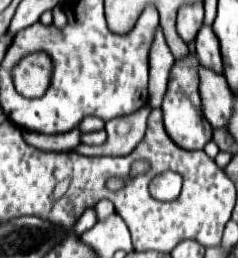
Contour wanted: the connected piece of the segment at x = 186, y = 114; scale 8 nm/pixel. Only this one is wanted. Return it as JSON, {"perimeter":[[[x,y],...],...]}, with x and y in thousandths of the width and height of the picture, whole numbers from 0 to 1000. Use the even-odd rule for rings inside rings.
{"perimeter":[[[790,205],[782,221],[739,229],[723,283],[714,283],[714,314],[706,314],[706,353],[689,368],[681,438],[689,438],[697,516],[765,578],[857,578],[857,562],[891,539],[891,492],[857,461],[849,415],[840,415],[832,322],[840,322],[840,306],[832,306],[832,221],[824,221],[824,205]]]}

